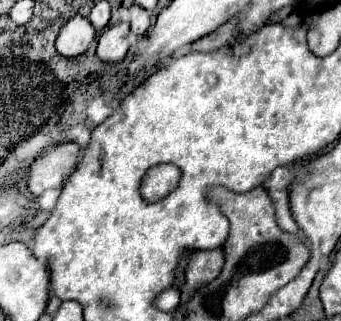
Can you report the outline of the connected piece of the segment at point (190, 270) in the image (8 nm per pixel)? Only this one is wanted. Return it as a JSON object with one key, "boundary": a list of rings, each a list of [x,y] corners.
{"boundary":[[[220,248],[192,252],[186,266],[186,284],[182,290],[182,302],[186,302],[200,284],[214,280],[222,264],[224,264],[224,254]]]}

